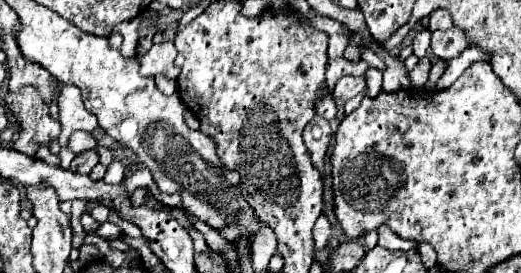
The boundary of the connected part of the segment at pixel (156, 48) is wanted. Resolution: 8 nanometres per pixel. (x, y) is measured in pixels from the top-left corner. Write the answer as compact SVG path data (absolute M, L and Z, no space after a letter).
M173 42L153 44L149 52L137 54L139 60L139 74L143 76L157 76L163 74L165 78L175 80L179 76L179 68L173 64L175 60L175 46Z

